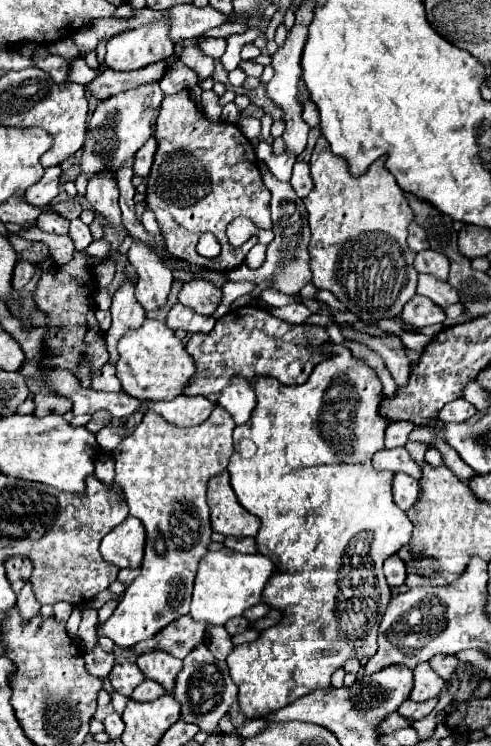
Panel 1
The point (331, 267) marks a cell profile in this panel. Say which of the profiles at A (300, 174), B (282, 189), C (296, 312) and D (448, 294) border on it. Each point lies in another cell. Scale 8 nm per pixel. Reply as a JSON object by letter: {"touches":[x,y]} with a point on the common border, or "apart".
{"A":{"touches":[312,182]},"B":{"touches":[310,239]},"C":"apart","D":{"touches":[416,282]}}

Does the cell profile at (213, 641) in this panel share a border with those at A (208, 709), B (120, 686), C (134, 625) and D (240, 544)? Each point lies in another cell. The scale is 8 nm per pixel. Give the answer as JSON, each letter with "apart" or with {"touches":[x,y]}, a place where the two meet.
{"A":{"touches":[212,653]},"B":"apart","C":"apart","D":"apart"}

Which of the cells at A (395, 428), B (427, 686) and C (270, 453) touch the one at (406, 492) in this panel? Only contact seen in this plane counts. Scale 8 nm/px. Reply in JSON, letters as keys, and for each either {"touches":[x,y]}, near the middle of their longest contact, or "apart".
{"A":"apart","B":"apart","C":{"touches":[393,497]}}

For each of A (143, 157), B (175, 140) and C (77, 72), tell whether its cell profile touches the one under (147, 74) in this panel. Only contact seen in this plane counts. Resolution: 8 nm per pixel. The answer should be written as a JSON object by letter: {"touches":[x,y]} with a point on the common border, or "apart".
{"A":"apart","B":"apart","C":{"touches":[92,78]}}

